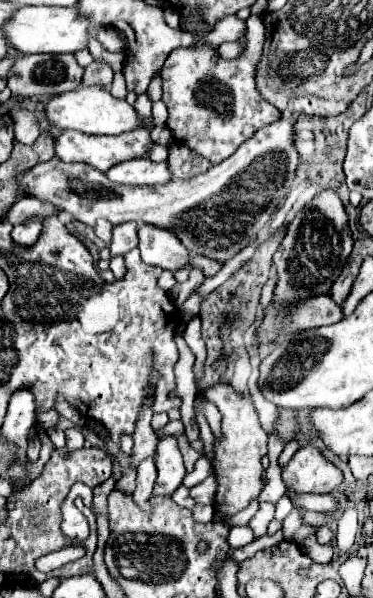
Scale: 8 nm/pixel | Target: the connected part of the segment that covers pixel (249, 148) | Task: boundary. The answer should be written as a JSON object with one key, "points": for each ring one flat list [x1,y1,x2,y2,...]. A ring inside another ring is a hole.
{"points":[[284,116,260,128,230,158,190,180,172,178,168,184,158,186,114,186,92,166,66,164,54,156,52,160,18,174,18,184,24,194,50,202,60,212,70,212,90,228,96,226,98,218,104,218,114,226,130,220,158,226,174,232,190,252,222,264,258,238,258,232,290,190,296,178,296,166,294,116]]}

